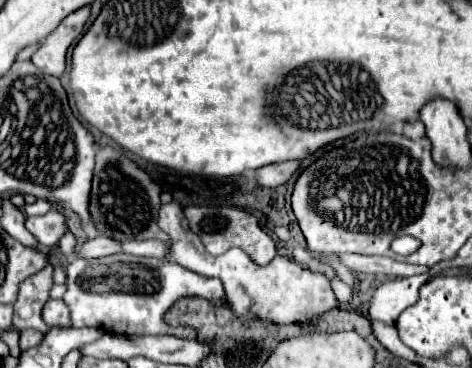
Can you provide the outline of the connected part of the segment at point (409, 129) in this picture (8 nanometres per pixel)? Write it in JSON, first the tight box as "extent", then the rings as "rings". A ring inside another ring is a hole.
{"extent":[404,120,424,140],"rings":[[[420,120],[418,122],[406,122],[404,124],[404,136],[412,138],[412,140],[424,138],[424,124]]]}

